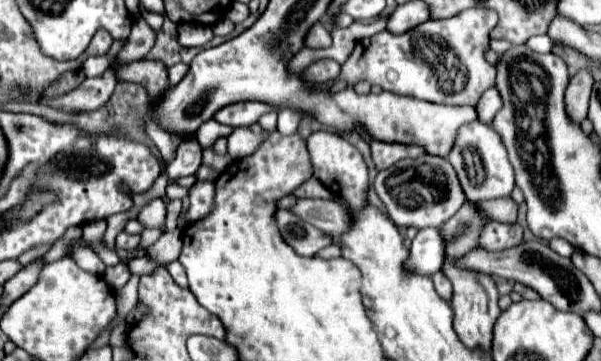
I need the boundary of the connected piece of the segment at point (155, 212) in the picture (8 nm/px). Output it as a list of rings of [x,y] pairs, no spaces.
[[[162,198],[152,200],[138,216],[138,222],[144,228],[160,228],[162,232],[166,232],[166,208]]]

